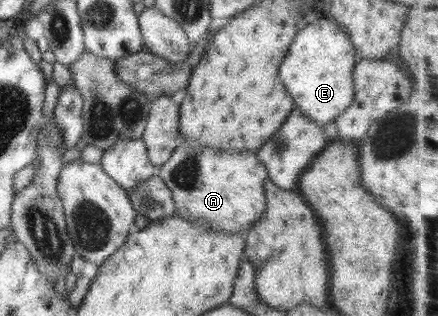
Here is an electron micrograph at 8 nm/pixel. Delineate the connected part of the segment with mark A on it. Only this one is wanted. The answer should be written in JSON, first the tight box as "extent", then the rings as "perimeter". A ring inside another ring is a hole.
{"extent":[157,141,268,231],"perimeter":[[[183,141],[166,164],[159,167],[157,174],[172,191],[176,207],[174,215],[188,221],[200,221],[216,231],[248,230],[266,208],[264,181],[268,178],[268,169],[258,159],[256,151],[222,152],[210,145]]]}

